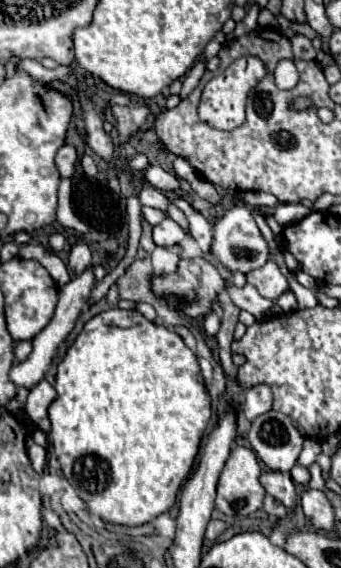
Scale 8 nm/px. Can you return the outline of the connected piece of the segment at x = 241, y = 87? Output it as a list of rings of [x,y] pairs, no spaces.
[[[245,55],[235,59],[223,73],[207,81],[201,101],[199,101],[199,119],[215,129],[235,129],[245,123],[245,103],[249,91],[267,75],[267,67],[259,57]]]

